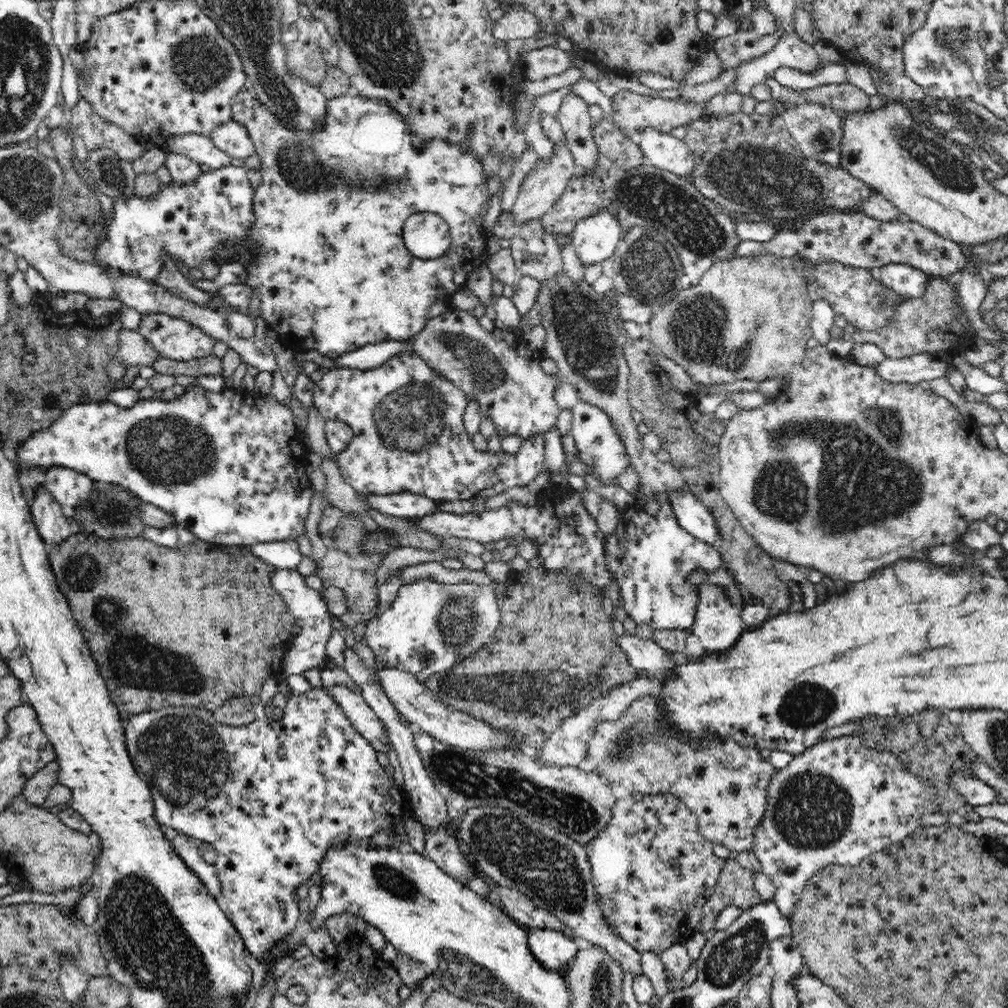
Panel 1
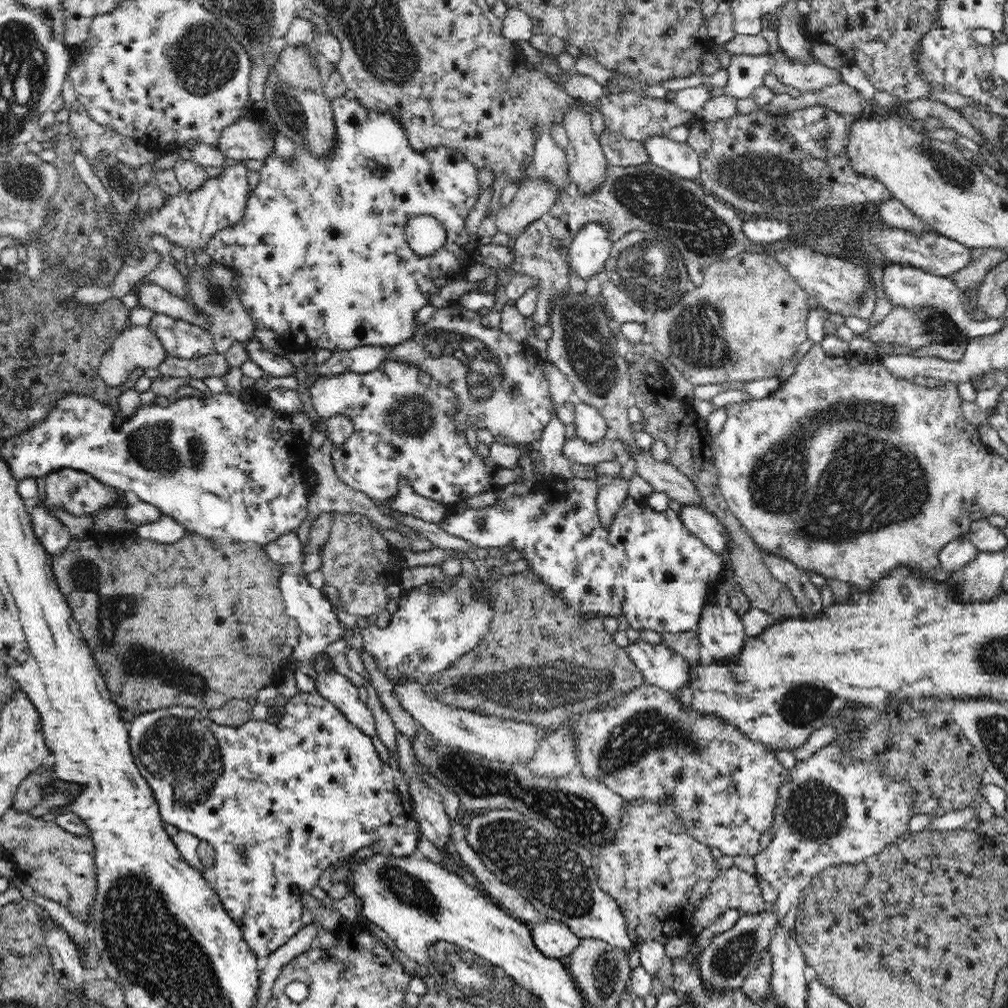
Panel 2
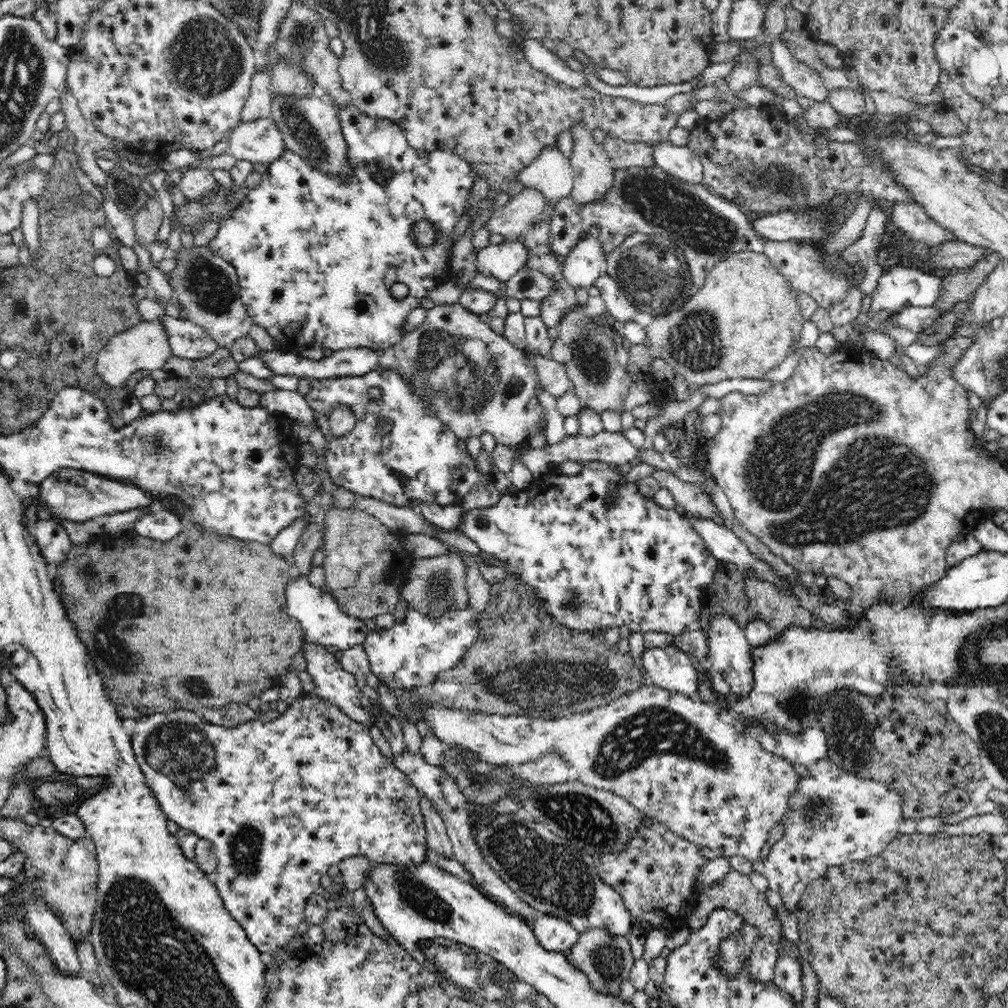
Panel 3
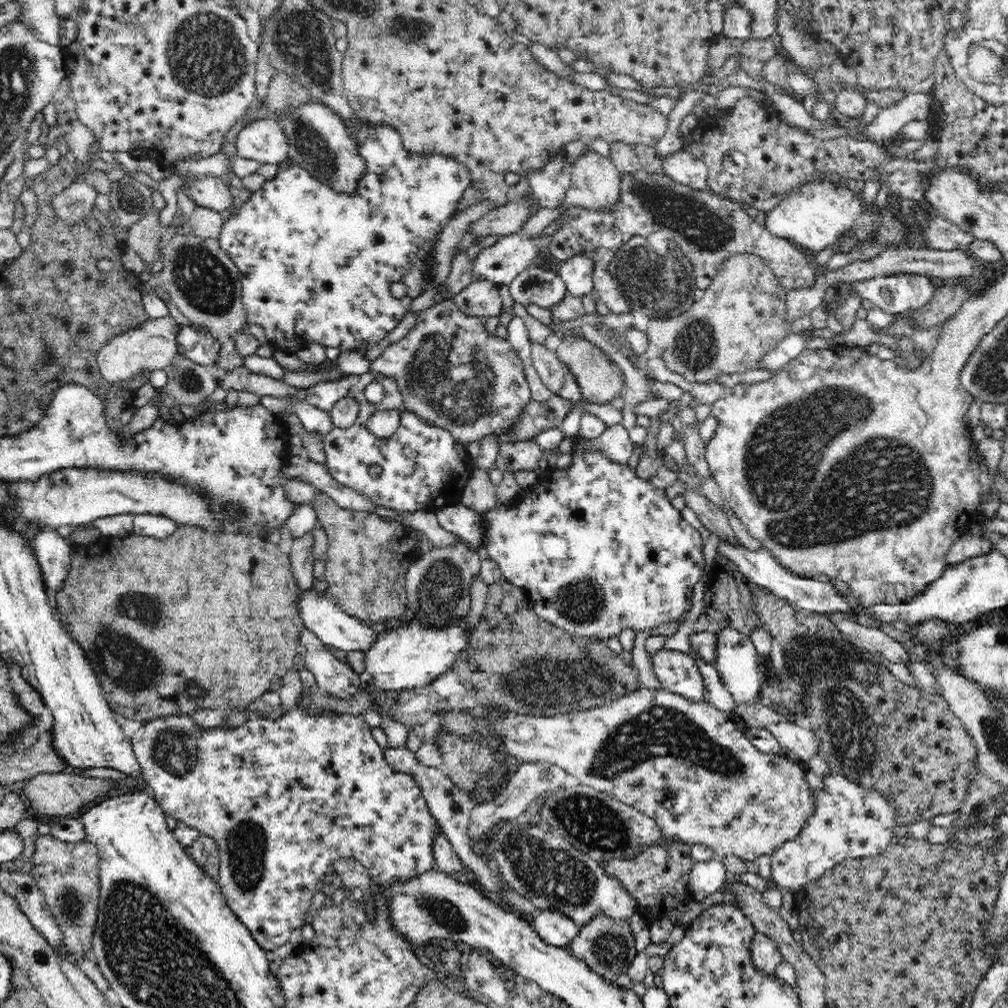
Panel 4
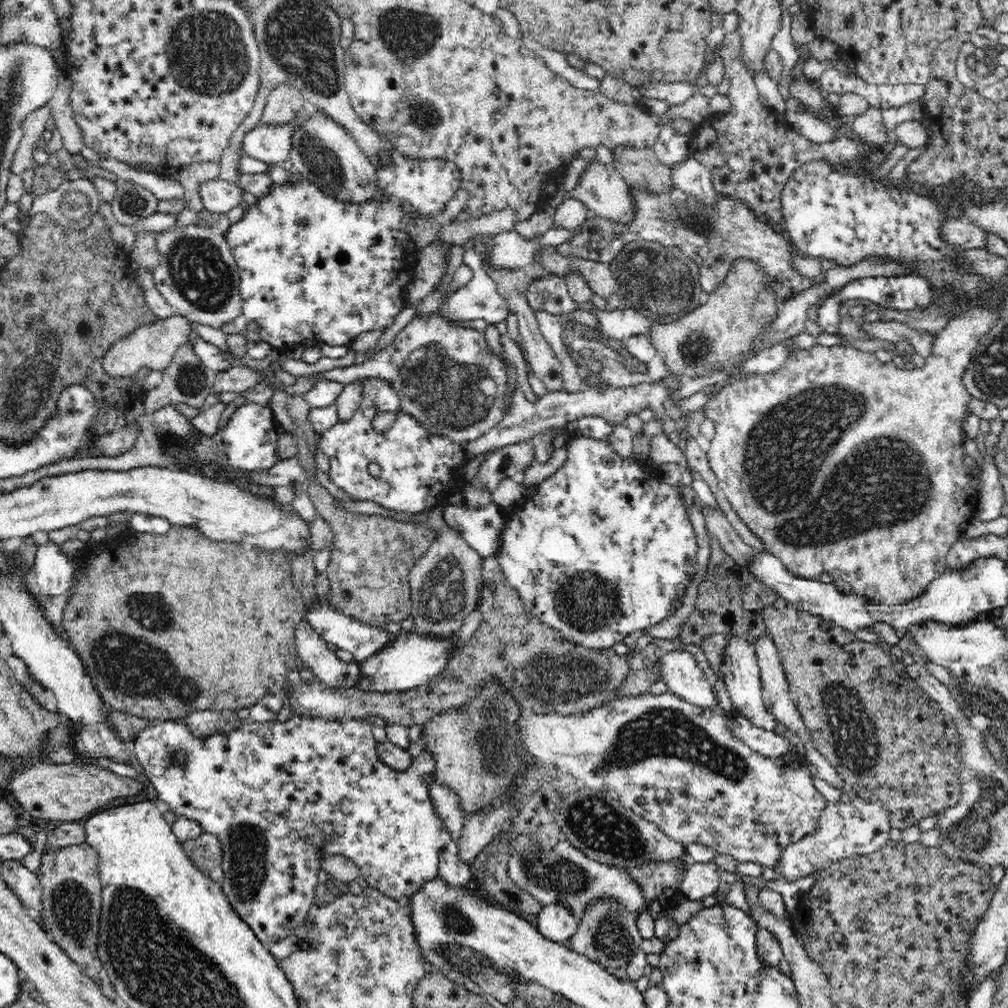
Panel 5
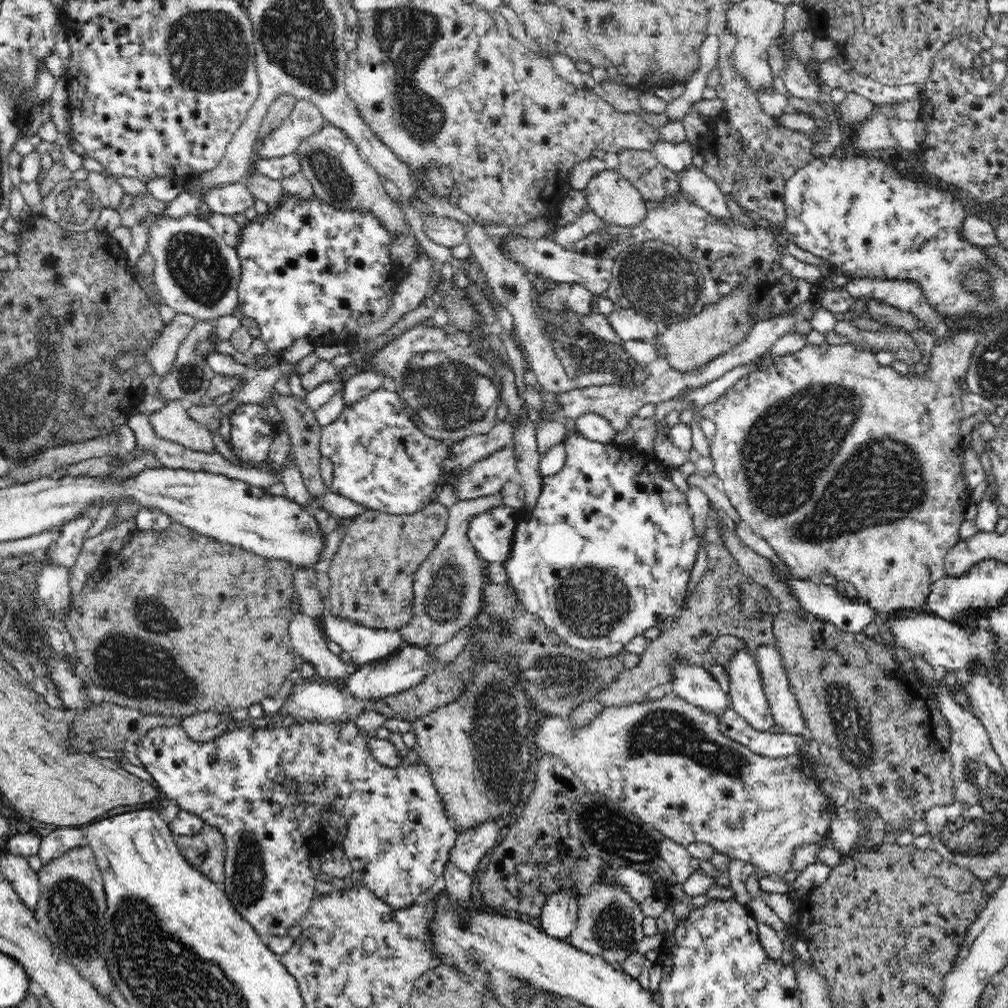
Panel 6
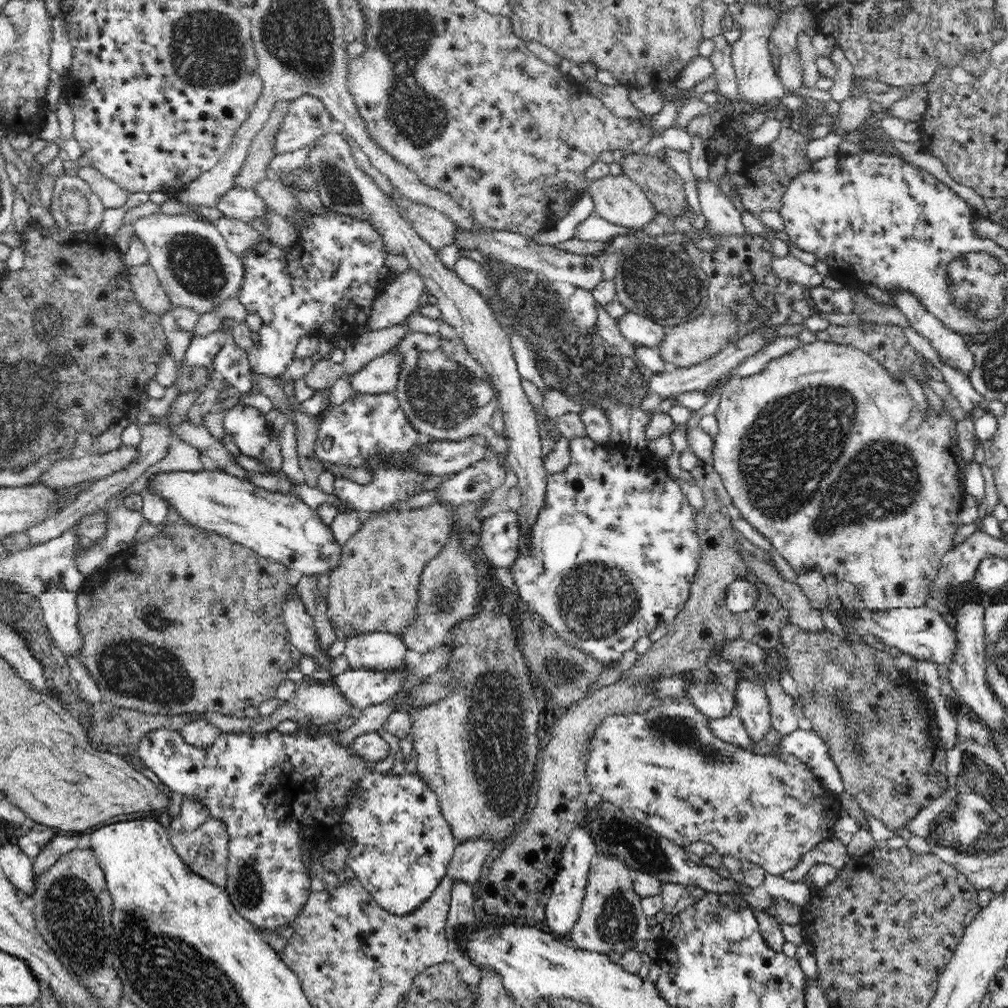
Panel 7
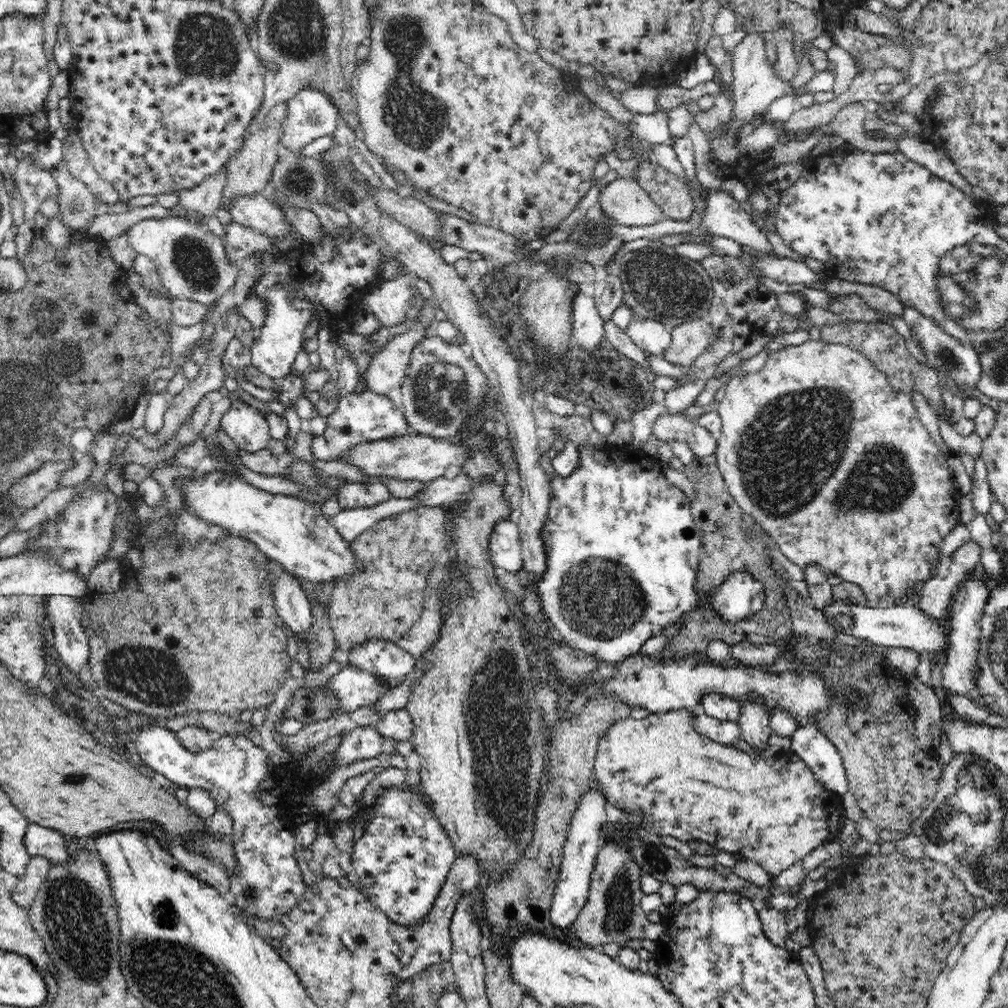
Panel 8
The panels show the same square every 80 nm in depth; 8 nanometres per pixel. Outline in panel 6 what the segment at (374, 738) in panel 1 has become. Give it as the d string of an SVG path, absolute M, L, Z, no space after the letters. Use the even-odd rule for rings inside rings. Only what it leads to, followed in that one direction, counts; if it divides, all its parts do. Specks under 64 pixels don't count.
M295 611L288 620L288 635L295 653L315 666L316 677L346 678L356 667L344 663L328 650L328 640L323 637L316 622L305 613Z

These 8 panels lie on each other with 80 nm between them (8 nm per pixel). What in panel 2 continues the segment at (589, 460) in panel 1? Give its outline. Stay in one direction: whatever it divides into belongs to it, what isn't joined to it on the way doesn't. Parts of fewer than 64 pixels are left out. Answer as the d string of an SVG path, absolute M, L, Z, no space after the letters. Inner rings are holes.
M579 401L575 405L575 430L575 436L590 444L600 442L610 433L602 413L592 405Z

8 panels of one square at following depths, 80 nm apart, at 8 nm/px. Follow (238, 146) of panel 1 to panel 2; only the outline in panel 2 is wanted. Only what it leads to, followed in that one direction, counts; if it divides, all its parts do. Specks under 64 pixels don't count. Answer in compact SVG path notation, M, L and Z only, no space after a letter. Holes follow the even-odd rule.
M241 117L221 133L217 148L226 158L238 162L265 161L274 150L274 139L268 135L268 130L272 127L267 121L256 123L256 120Z

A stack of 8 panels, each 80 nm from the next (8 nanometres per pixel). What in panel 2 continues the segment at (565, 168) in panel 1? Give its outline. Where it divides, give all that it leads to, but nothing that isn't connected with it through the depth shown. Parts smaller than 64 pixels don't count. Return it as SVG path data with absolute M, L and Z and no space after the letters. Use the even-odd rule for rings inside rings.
M523 180L514 198L496 212L494 223L502 233L510 236L510 246L531 222L542 218L558 200L559 192L551 182Z

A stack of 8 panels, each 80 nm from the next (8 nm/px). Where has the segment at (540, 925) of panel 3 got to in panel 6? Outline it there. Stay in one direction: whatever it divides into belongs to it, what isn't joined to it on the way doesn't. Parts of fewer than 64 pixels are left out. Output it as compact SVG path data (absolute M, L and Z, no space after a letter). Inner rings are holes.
M575 884L558 886L547 895L541 914L542 931L557 939L567 940L577 921L582 894Z

